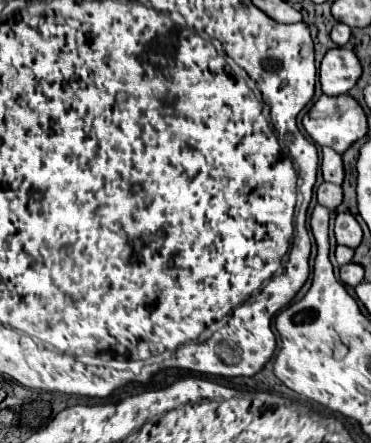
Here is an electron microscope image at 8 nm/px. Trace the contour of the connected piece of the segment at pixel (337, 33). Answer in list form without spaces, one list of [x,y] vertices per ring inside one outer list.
[[[335,24],[333,30],[331,30],[331,40],[337,46],[345,46],[349,42],[349,36],[351,36],[351,28],[345,26],[345,24]]]

